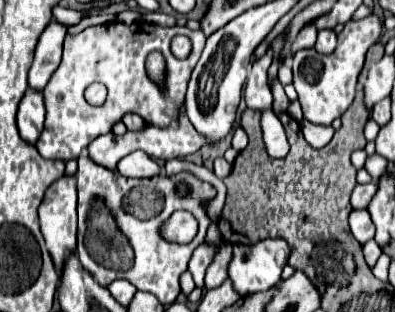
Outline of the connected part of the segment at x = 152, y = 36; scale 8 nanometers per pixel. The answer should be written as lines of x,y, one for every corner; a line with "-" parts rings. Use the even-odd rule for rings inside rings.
113,21
107,25
95,25
83,29
79,35
65,37
63,45
63,59
51,81
43,89
45,95
45,129
39,135
35,147
45,159
75,159
95,137
111,133
113,127
123,121
127,113
141,115
149,125
155,127
169,127
173,121
179,119
185,99
185,87
193,67
197,65
201,51
203,51
205,35
203,31
191,31
189,27
159,27
145,21
135,21
131,25
-
187,35
193,43
193,51
185,61
179,61
169,51
171,37
-
153,51
161,51
165,61
169,63
169,85
163,89
159,87
145,69
147,55
-
91,83
105,83
109,89
107,101
101,107
91,107
83,93

